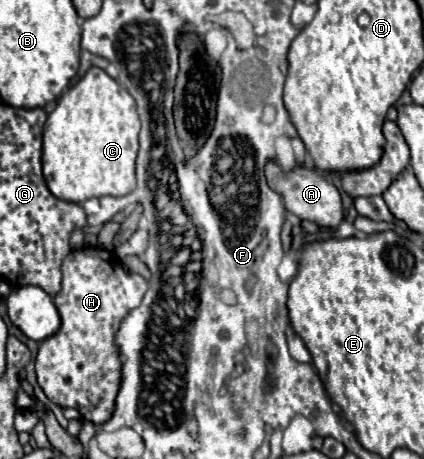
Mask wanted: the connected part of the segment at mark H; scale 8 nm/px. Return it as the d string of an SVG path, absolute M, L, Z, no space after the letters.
M100 246L72 250L62 262L62 290L54 296L54 304L60 312L60 330L40 344L36 356L36 376L44 394L60 408L76 408L84 420L102 424L112 414L112 404L116 398L116 388L120 388L120 358L114 346L114 334L128 314L142 302L148 282L140 274L126 272L114 252Z

